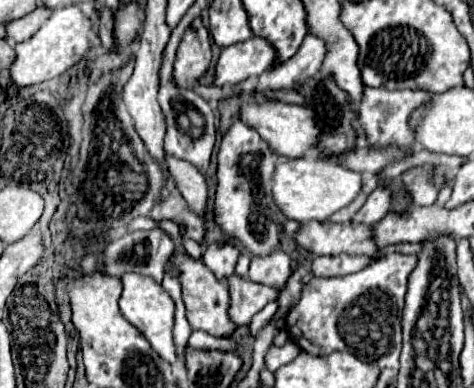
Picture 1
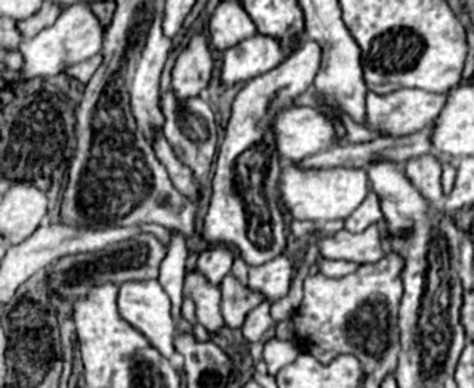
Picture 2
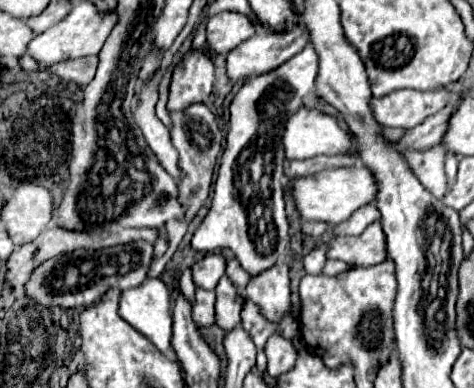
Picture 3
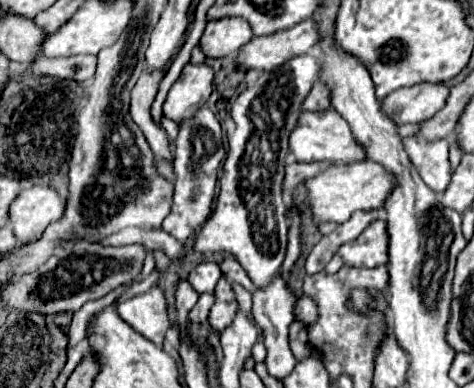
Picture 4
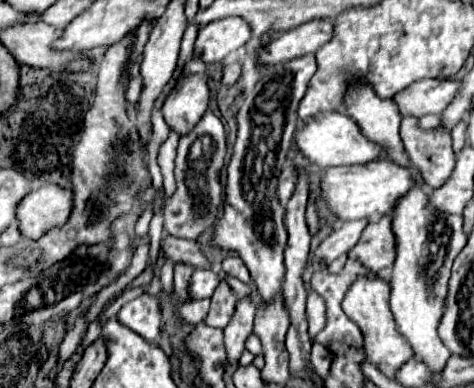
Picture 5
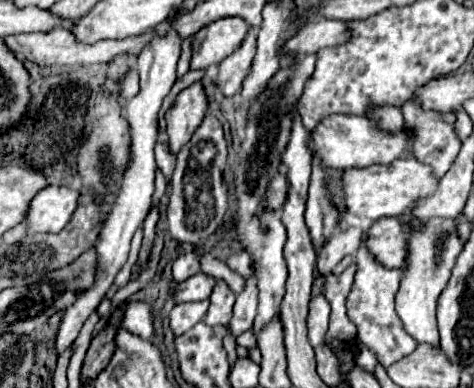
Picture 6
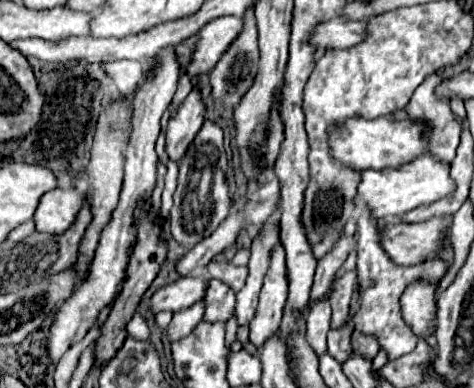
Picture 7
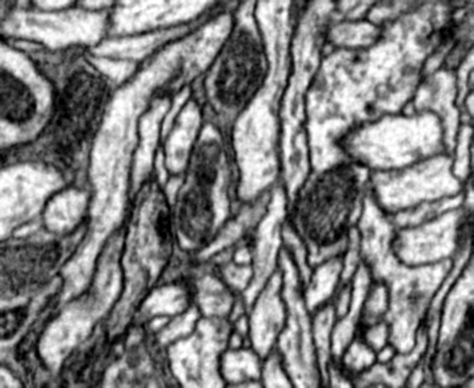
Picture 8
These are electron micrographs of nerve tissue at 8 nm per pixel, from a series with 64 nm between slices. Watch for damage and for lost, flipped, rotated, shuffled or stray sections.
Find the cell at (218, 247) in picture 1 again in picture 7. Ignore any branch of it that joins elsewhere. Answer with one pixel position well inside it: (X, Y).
(185, 292)

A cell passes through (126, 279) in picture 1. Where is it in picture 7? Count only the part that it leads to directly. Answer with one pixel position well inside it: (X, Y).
(138, 329)

